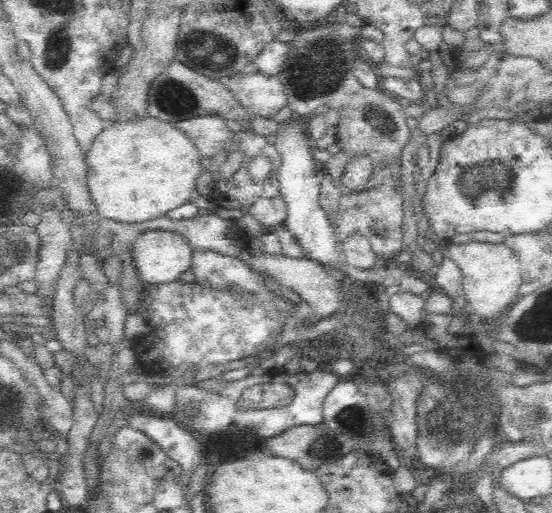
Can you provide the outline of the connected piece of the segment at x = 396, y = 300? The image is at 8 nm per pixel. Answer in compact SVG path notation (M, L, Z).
M401 291L390 296L390 311L399 315L407 322L410 328L422 328L427 331L423 322L425 297L424 295L413 294L411 291Z

